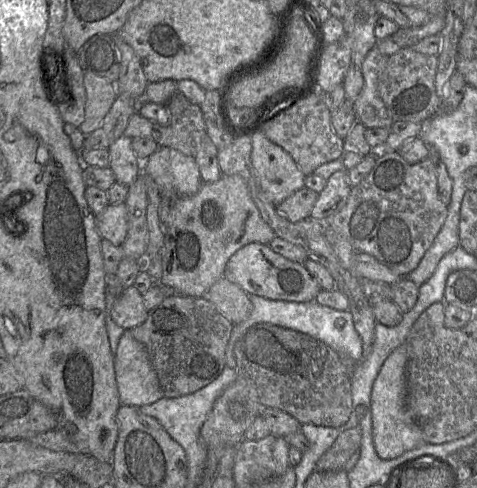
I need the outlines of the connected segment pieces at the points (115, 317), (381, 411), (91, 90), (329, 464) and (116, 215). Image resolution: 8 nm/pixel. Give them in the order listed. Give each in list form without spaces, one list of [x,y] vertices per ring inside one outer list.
[[[133,286],[124,288],[111,307],[111,318],[116,325],[131,330],[144,323],[148,316],[142,294]]]
[[[404,343],[394,349],[384,361],[372,387],[372,437],[376,453],[381,459],[391,460],[425,443],[421,429],[407,410],[408,349]]]
[[[87,69],[83,70],[83,86],[84,119],[78,128],[88,135],[99,126],[118,93],[116,81]]]
[[[352,428],[342,432],[333,445],[319,458],[315,471],[344,470],[349,458],[359,451],[360,443],[361,432],[359,428]]]
[[[125,202],[110,203],[96,215],[98,231],[103,239],[121,246],[128,232],[128,211]]]

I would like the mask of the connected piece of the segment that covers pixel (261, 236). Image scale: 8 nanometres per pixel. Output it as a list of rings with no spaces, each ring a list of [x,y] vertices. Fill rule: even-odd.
[[[222,175],[220,179],[216,182],[203,183],[203,185],[197,193],[187,197],[180,197],[179,199],[177,199],[168,217],[168,222],[164,226],[164,242],[163,247],[161,249],[161,273],[159,284],[162,286],[172,288],[175,291],[175,293],[179,295],[202,297],[208,292],[208,290],[214,283],[216,283],[219,279],[224,277],[226,265],[230,257],[237,250],[253,242],[269,245],[275,237],[278,236],[275,234],[274,230],[261,217],[260,211],[251,197],[246,180],[240,175]]]

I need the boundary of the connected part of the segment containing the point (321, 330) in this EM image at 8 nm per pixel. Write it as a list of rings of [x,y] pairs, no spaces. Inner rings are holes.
[[[249,295],[253,305],[248,319],[235,324],[226,348],[226,366],[236,369],[234,346],[240,337],[251,326],[259,323],[267,323],[283,328],[295,330],[310,335],[326,343],[333,348],[341,357],[351,363],[359,363],[363,360],[362,341],[353,325],[353,317],[350,311],[339,311],[328,306],[323,306],[316,301],[290,302],[271,300],[257,295]]]

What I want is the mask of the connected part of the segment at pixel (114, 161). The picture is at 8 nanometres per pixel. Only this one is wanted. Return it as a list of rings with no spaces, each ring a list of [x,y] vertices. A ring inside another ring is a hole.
[[[122,135],[109,147],[109,168],[115,179],[126,186],[131,185],[142,173],[142,161],[131,147],[131,139]]]

